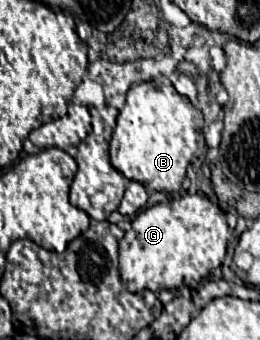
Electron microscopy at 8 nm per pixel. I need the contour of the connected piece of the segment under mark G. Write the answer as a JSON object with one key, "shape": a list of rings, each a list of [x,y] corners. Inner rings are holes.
{"shape":[[[185,194],[166,203],[145,208],[135,216],[131,226],[133,228],[125,232],[123,240],[119,242],[119,272],[129,292],[143,292],[143,290],[159,292],[159,290],[178,289],[183,285],[190,286],[191,282],[200,282],[213,269],[220,267],[226,256],[229,238],[227,216],[218,205],[199,194],[195,196]]]}

